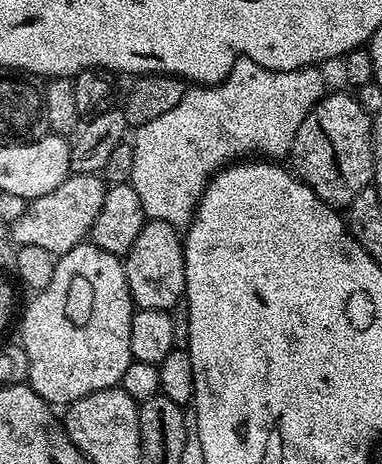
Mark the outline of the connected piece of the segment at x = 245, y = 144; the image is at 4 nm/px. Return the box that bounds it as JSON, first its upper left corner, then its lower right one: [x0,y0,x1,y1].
[129,58,327,226]

